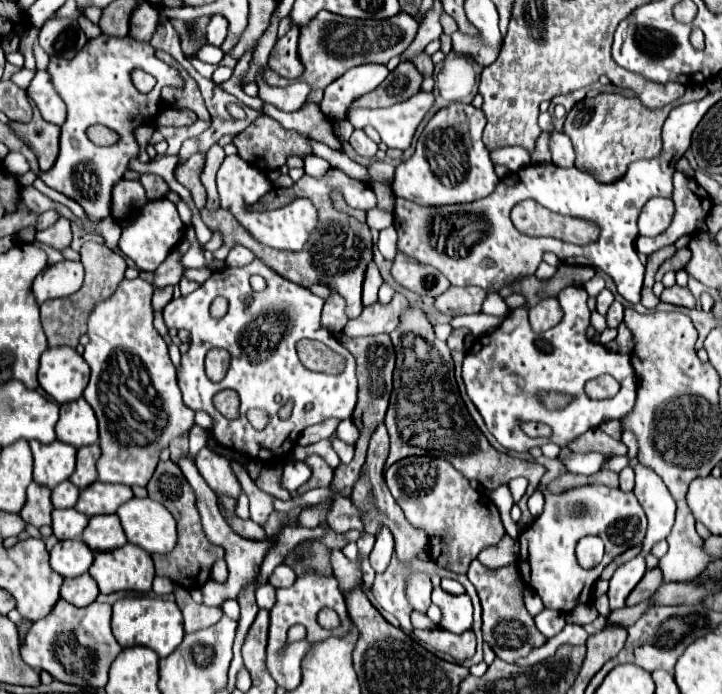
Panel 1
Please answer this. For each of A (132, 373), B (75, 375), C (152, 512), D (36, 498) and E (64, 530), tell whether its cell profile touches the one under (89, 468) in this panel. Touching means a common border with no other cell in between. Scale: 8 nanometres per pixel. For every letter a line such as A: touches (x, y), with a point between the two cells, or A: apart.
A: touches (97, 460)
B: apart
C: apart
D: apart
E: apart

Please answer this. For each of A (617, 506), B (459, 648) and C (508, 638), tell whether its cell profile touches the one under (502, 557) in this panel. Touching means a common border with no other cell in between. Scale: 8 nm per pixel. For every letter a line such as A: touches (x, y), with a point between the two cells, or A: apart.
A: touches (517, 551)
B: apart
C: touches (493, 568)

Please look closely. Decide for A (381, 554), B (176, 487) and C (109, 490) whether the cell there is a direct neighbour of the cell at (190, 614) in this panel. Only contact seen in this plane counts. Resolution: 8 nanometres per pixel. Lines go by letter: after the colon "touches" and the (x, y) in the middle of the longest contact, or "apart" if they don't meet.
A: apart
B: touches (183, 587)
C: apart

